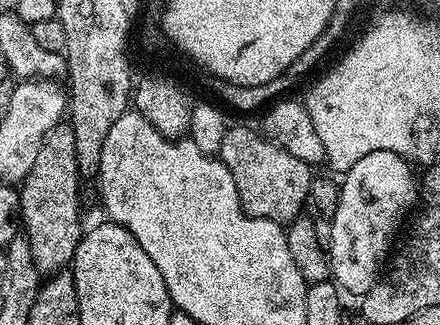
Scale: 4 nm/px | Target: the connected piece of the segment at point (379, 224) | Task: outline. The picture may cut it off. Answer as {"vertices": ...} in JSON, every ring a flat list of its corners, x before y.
{"vertices":[[375,150,361,157,344,174,339,187,339,205,330,218,332,231,328,247,330,274,342,292,360,297,377,282,394,246,396,222,412,203,414,206,419,193,412,171,412,166,397,153]]}

